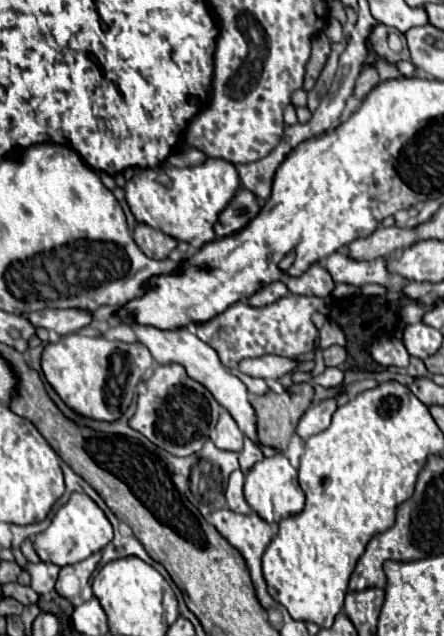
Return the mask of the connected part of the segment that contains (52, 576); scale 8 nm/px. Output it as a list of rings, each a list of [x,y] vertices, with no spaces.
[[[27,563],[25,565],[27,573],[31,575],[31,589],[37,593],[37,595],[47,595],[55,589],[55,581],[57,581],[57,573],[59,573],[59,567],[53,565],[53,563]]]

